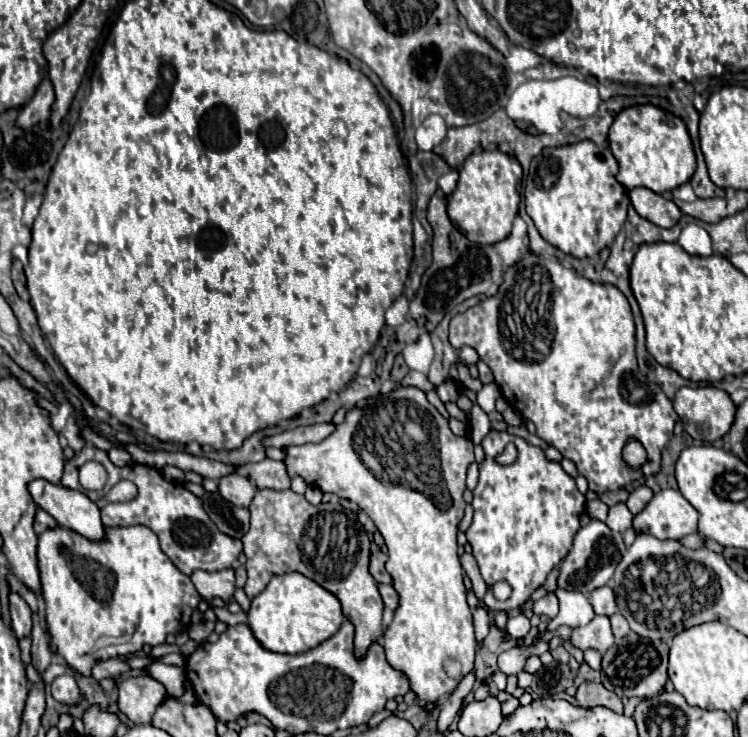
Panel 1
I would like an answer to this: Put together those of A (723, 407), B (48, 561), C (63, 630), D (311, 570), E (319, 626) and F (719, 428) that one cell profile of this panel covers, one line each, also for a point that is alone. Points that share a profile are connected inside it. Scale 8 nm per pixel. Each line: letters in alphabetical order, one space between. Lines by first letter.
A F
B C
D
E

